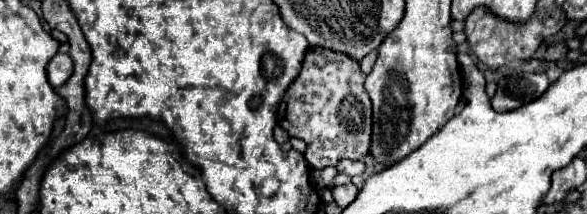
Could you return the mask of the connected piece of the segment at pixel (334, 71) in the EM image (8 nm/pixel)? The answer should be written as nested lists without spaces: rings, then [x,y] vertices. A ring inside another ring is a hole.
[[[311,47],[305,55],[303,69],[297,75],[297,79],[289,85],[285,97],[279,103],[277,121],[279,125],[291,135],[299,137],[307,143],[305,159],[309,161],[311,169],[325,169],[335,167],[339,159],[365,159],[369,155],[371,145],[371,131],[373,131],[373,109],[371,99],[363,87],[365,73],[359,69],[359,63],[351,59],[345,53],[323,49],[323,47]]]

